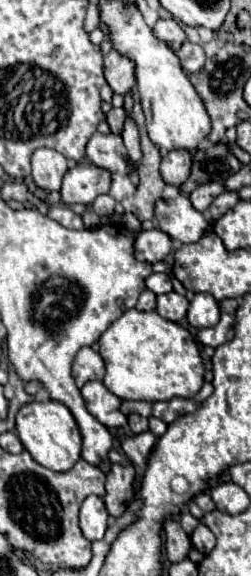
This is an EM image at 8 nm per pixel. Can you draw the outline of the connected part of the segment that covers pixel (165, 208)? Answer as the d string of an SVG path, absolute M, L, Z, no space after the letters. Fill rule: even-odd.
M177 195L175 199L159 199L155 203L155 221L163 233L179 243L199 241L209 227L203 213L195 211L185 195Z

